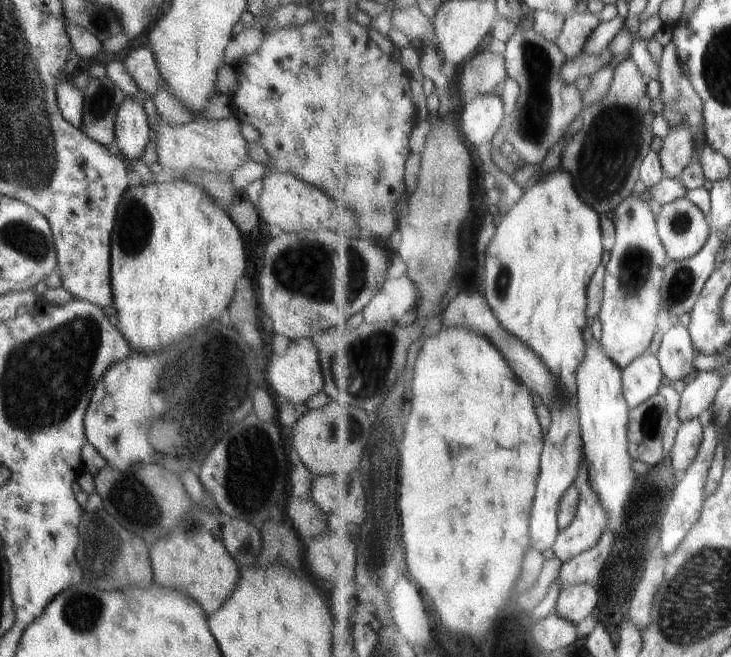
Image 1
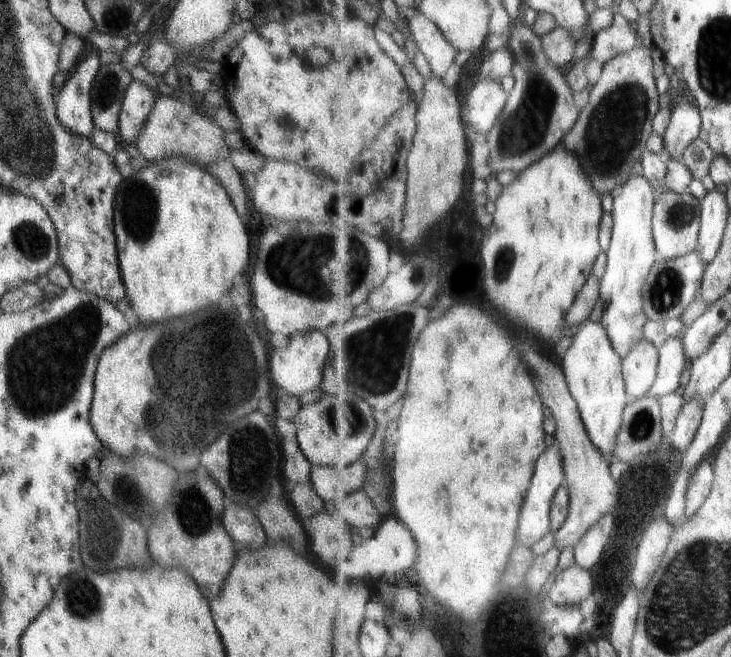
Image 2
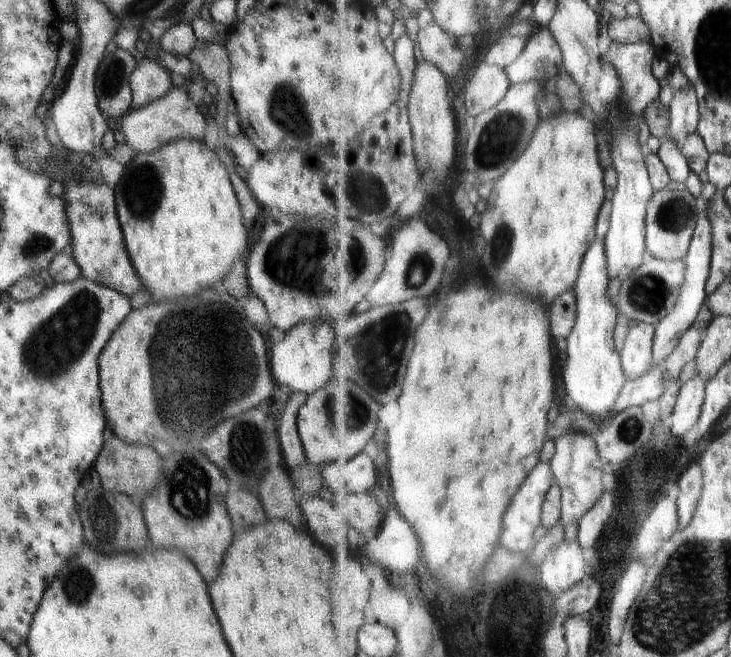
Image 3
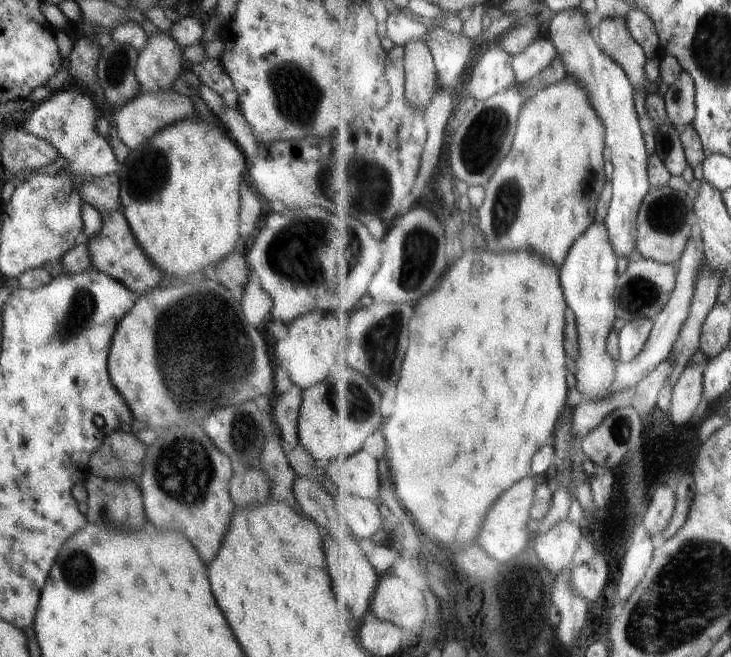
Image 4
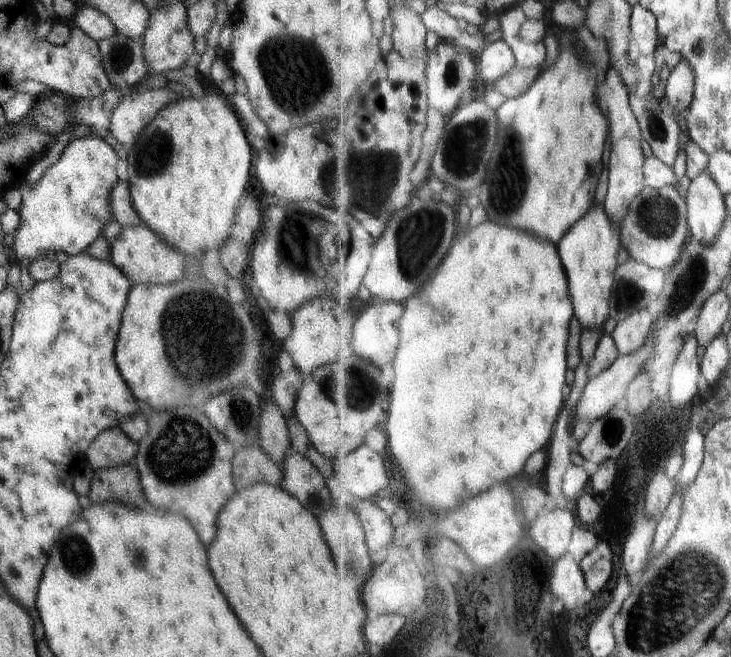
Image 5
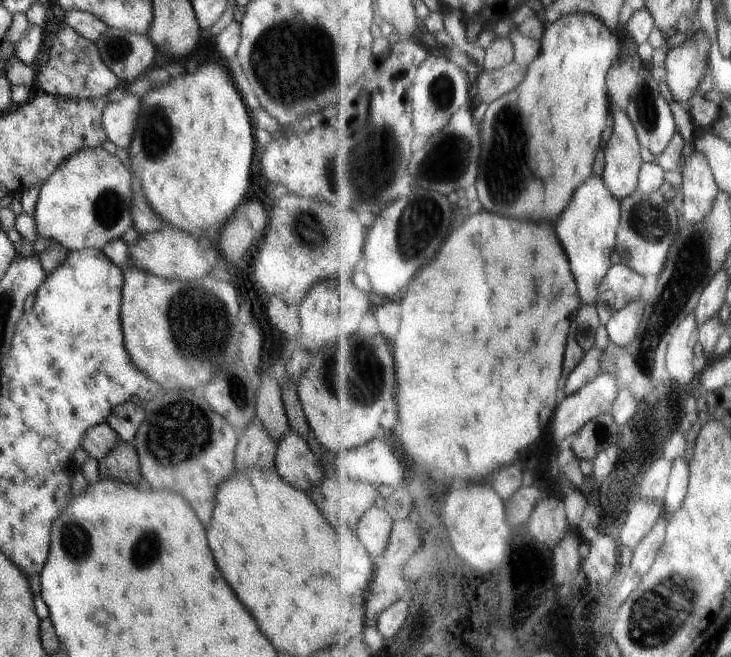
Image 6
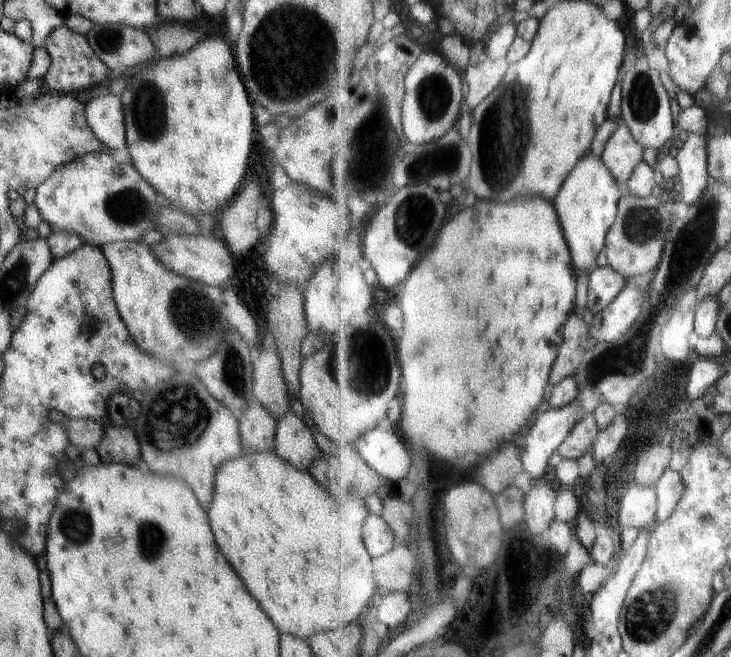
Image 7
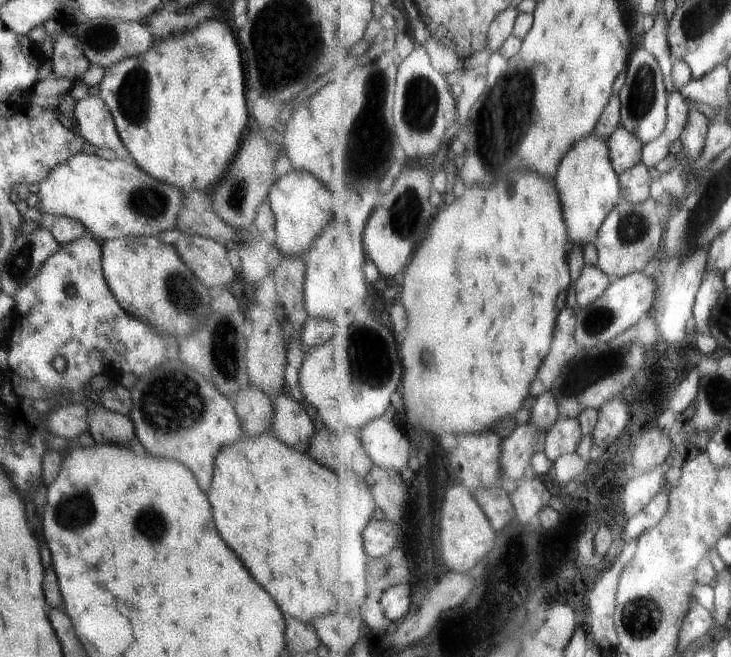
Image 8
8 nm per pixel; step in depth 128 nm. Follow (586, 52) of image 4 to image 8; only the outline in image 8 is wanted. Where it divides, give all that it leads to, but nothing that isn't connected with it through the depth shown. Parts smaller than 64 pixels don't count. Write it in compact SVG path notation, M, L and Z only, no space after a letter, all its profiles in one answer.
M621 126L609 138L609 151L619 175L643 162L645 141L629 128Z

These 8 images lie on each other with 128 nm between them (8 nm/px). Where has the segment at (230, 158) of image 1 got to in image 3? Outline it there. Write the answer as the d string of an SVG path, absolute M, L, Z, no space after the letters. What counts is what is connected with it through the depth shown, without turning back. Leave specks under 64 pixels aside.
M172 87L162 98L139 109L130 110L123 116L121 130L124 131L126 144L138 153L151 153L163 145L178 139L192 139L204 142L208 124L186 89Z

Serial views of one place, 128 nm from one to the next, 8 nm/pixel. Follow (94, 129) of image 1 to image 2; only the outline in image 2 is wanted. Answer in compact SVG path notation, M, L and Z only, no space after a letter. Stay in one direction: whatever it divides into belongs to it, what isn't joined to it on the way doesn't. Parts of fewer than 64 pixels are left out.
M121 60L99 68L90 89L91 113L95 129L110 132L119 138L118 117L126 87L133 81L130 72L123 70Z

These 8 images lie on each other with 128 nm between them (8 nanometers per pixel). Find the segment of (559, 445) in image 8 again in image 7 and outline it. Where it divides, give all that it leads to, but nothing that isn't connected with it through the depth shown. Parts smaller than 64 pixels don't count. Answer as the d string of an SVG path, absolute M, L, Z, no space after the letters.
M595 414L584 417L572 431L572 434L563 442L558 450L564 459L578 460L586 452L594 453L597 438L603 428Z

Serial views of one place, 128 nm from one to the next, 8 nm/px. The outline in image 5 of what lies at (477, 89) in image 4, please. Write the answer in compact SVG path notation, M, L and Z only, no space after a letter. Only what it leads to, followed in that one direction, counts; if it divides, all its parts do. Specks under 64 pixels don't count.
M504 39L486 46L476 59L479 72L482 70L482 76L488 86L498 84L502 76L510 74L517 67L516 53Z

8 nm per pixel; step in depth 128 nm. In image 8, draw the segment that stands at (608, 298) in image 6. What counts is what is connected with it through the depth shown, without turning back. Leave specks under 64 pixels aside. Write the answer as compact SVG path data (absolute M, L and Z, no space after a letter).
M587 265L582 278L575 284L578 303L582 308L594 304L611 287L613 281L599 266Z

